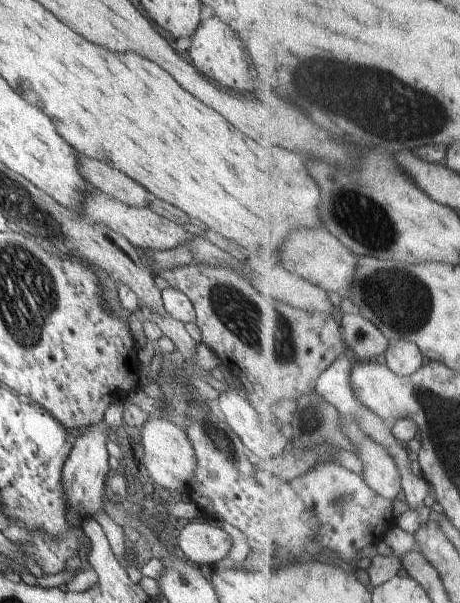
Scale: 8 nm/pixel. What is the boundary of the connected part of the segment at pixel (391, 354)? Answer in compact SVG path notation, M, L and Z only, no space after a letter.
M410 340L396 341L386 353L387 364L399 375L410 376L421 371L428 363L428 358L418 343Z

